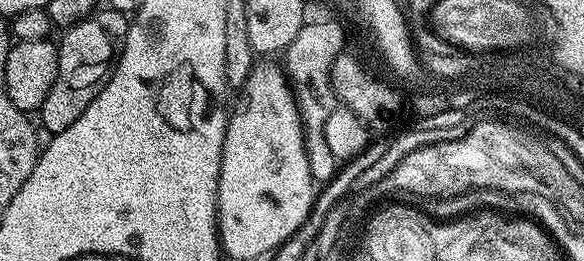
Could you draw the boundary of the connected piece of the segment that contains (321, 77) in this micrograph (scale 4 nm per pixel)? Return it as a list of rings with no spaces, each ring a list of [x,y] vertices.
[[[322,19],[319,23],[303,22],[300,33],[288,45],[284,52],[284,70],[286,78],[292,84],[292,90],[301,104],[302,130],[306,137],[306,156],[310,172],[315,184],[325,185],[334,176],[336,160],[332,157],[332,149],[322,136],[322,125],[328,114],[328,107],[322,103],[306,103],[310,99],[310,91],[314,95],[322,95],[330,87],[330,67],[336,56],[343,54],[342,42],[346,39],[346,31],[334,19]]]

